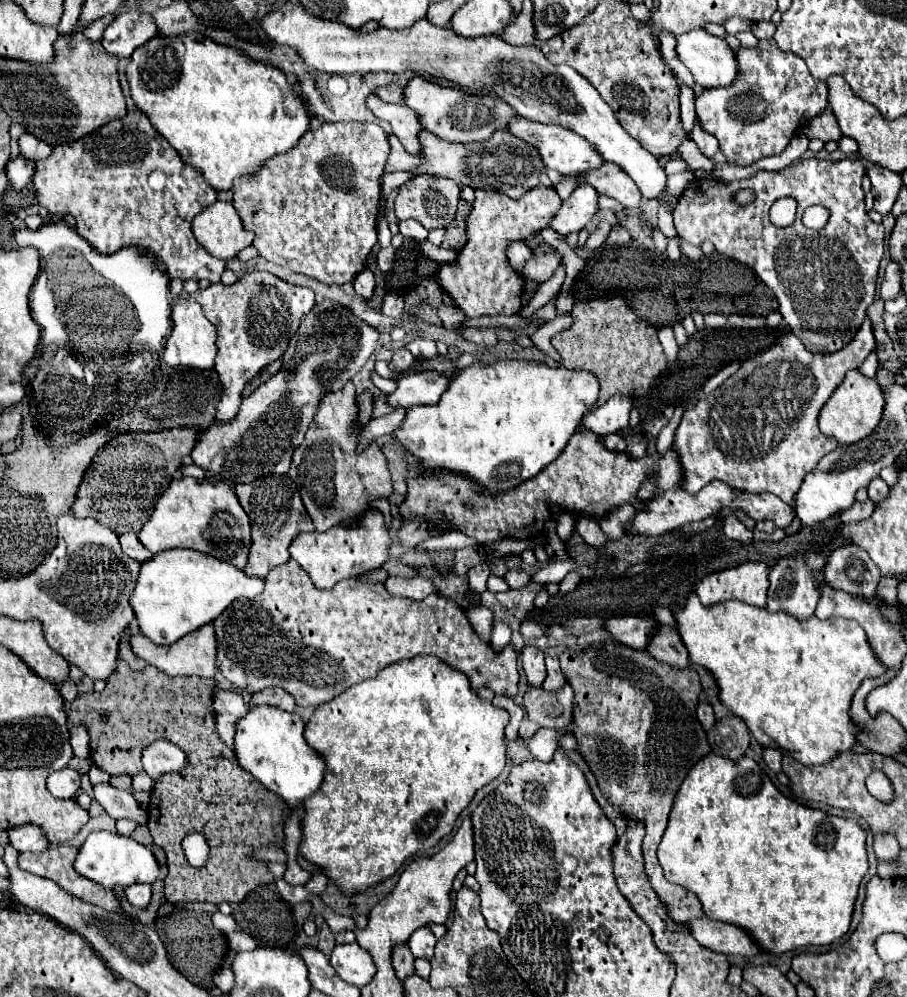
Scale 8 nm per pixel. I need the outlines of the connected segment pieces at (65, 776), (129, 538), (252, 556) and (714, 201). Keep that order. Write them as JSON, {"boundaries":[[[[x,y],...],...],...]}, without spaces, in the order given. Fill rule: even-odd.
{"boundaries":[[[[63,768],[63,770],[57,770],[53,772],[49,778],[47,778],[47,790],[55,796],[55,798],[75,798],[77,792],[81,788],[81,782],[79,782],[79,774],[71,768]]],[[[125,532],[125,534],[121,534],[121,536],[119,536],[119,544],[121,544],[121,550],[123,550],[129,558],[135,558],[135,560],[139,560],[139,562],[143,562],[143,560],[147,560],[147,558],[153,556],[151,552],[147,552],[147,550],[141,546],[141,542],[137,540],[137,534],[135,534],[135,532]]],[[[263,476],[247,484],[235,484],[235,494],[243,510],[251,518],[251,550],[249,550],[249,560],[243,570],[255,578],[265,578],[271,568],[279,564],[287,564],[289,560],[287,548],[297,534],[315,532],[315,526],[311,518],[307,516],[307,510],[301,498],[289,498],[289,494],[287,496],[275,494],[279,486],[283,486],[283,494],[285,494],[285,492],[291,492],[293,482],[287,476]]],[[[809,158],[809,160],[799,160],[779,172],[757,172],[753,178],[741,182],[729,182],[721,186],[713,186],[707,180],[695,180],[683,192],[683,198],[679,200],[673,212],[675,218],[673,222],[677,232],[687,242],[701,246],[701,242],[709,240],[713,242],[717,252],[753,268],[755,274],[775,292],[779,302],[779,312],[783,314],[785,322],[801,338],[801,342],[809,352],[821,352],[821,354],[837,352],[855,336],[855,332],[863,324],[867,306],[875,298],[875,282],[885,246],[883,224],[875,224],[865,212],[863,188],[861,188],[863,174],[865,174],[865,166],[861,160],[845,158],[833,162],[833,160]],[[745,188],[755,192],[755,200],[747,206],[741,206],[735,202],[735,194]],[[783,196],[795,198],[797,218],[791,226],[777,228],[769,222],[769,208],[775,200]],[[813,204],[821,204],[829,210],[829,220],[821,230],[805,228],[801,222],[803,210]]]]}

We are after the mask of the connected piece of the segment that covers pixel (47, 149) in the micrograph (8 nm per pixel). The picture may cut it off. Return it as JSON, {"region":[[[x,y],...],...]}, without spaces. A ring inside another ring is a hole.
{"region":[[[25,132],[19,138],[19,150],[21,150],[21,156],[27,158],[27,160],[43,160],[51,154],[53,148],[49,144],[45,144],[43,140],[35,138],[33,134]]]}

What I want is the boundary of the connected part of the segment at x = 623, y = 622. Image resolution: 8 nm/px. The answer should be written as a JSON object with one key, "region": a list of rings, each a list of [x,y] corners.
{"region":[[[621,616],[621,618],[609,618],[605,620],[603,628],[607,634],[611,634],[613,640],[627,644],[631,648],[645,650],[649,636],[653,634],[655,620],[641,618],[641,616]]]}

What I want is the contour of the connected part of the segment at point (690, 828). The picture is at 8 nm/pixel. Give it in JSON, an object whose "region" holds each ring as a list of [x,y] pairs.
{"region":[[[713,752],[703,756],[703,760],[699,760],[699,764],[695,764],[695,768],[691,768],[687,778],[683,780],[683,784],[681,784],[677,796],[675,796],[675,804],[673,804],[673,810],[671,810],[671,816],[669,816],[667,830],[665,830],[663,840],[659,844],[659,850],[657,850],[657,858],[659,858],[659,864],[663,868],[665,878],[669,882],[687,888],[689,892],[693,892],[699,898],[705,916],[739,926],[741,930],[745,930],[755,940],[755,944],[759,944],[759,948],[763,952],[773,954],[773,956],[781,956],[781,954],[797,950],[801,946],[831,944],[837,938],[841,938],[849,930],[853,904],[857,900],[857,890],[859,890],[861,878],[865,876],[865,872],[869,868],[867,852],[865,852],[865,830],[855,820],[837,818],[837,816],[831,816],[827,812],[821,812],[821,810],[805,808],[805,806],[785,798],[773,786],[769,776],[759,768],[759,764],[749,756],[743,756],[743,760],[733,762],[733,760],[721,758]]]}

